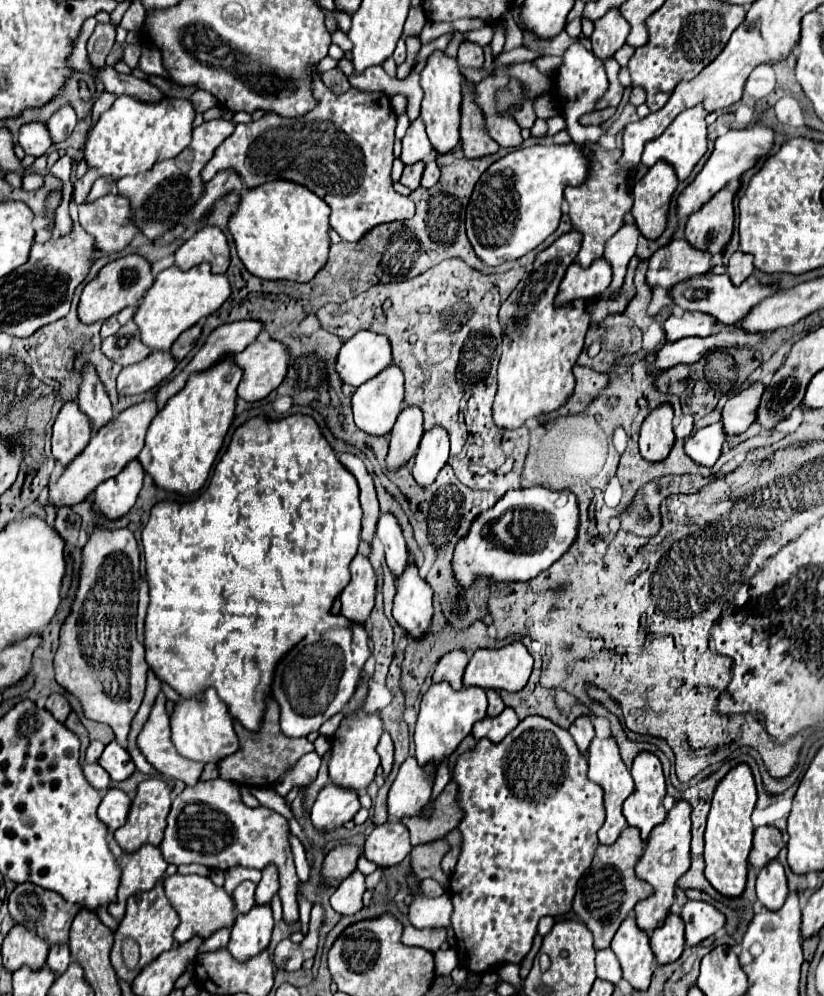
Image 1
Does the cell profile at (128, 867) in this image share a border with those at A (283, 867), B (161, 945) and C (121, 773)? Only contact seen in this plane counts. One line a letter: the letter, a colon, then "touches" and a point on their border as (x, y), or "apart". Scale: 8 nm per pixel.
A: touches (162, 855)
B: touches (133, 894)
C: apart

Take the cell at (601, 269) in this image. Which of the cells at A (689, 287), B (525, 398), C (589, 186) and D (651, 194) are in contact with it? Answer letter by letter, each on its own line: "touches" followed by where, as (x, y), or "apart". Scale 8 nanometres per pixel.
A: apart
B: touches (559, 286)
C: touches (589, 264)
D: apart

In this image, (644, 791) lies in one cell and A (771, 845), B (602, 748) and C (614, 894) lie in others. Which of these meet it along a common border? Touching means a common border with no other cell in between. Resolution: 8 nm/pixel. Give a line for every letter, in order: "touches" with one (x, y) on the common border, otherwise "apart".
A: apart
B: touches (628, 796)
C: touches (638, 832)

